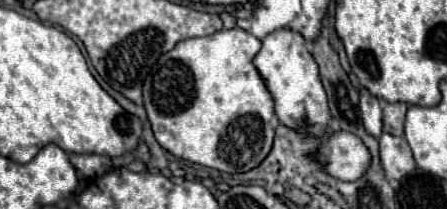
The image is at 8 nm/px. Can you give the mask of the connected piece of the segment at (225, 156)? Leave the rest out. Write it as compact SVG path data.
M234 27L206 37L180 41L170 53L164 53L142 87L148 121L160 147L174 157L218 169L222 173L246 173L258 167L272 151L274 141L274 99L252 63L258 51L260 41L252 33Z

